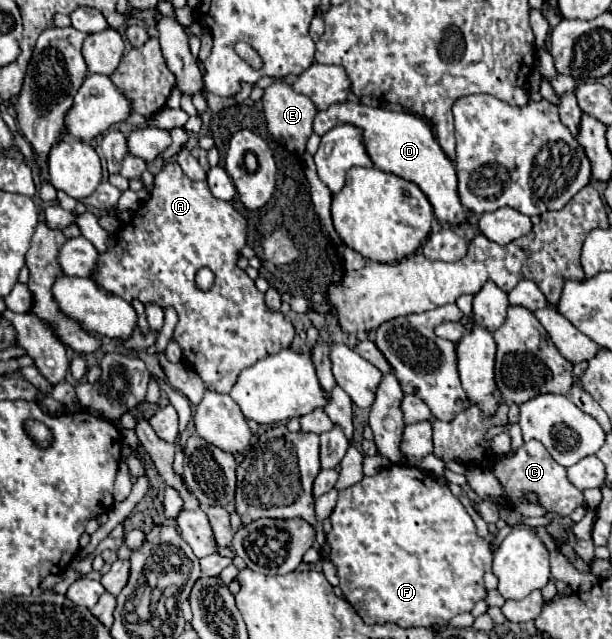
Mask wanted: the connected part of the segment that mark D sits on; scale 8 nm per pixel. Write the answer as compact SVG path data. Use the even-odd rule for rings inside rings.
M337 103L331 105L327 111L319 111L313 123L313 129L317 135L325 135L329 129L341 123L351 123L363 129L363 143L367 147L369 157L373 159L375 167L387 173L395 173L411 183L415 183L429 203L433 205L435 217L441 223L449 225L461 225L469 223L471 211L461 205L459 193L457 193L457 175L453 161L445 155L445 151L439 147L433 129L427 121L421 117L415 117L411 113L397 113L387 111L379 107L367 107L363 103Z

